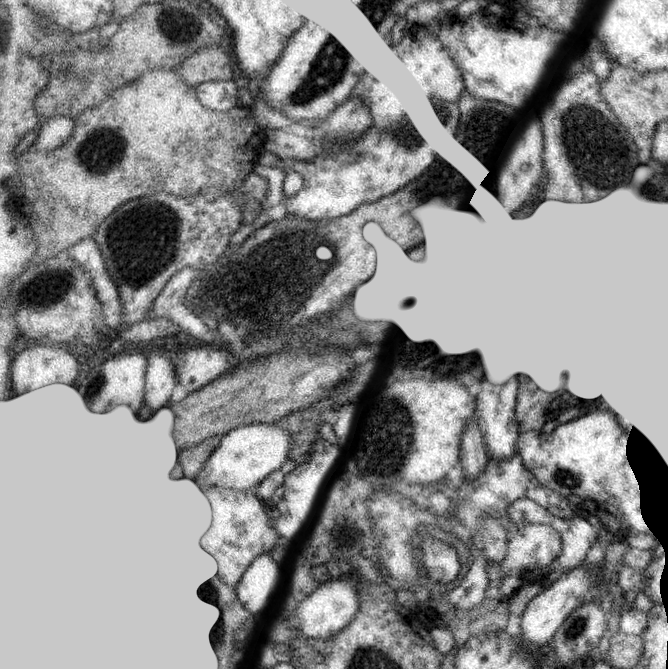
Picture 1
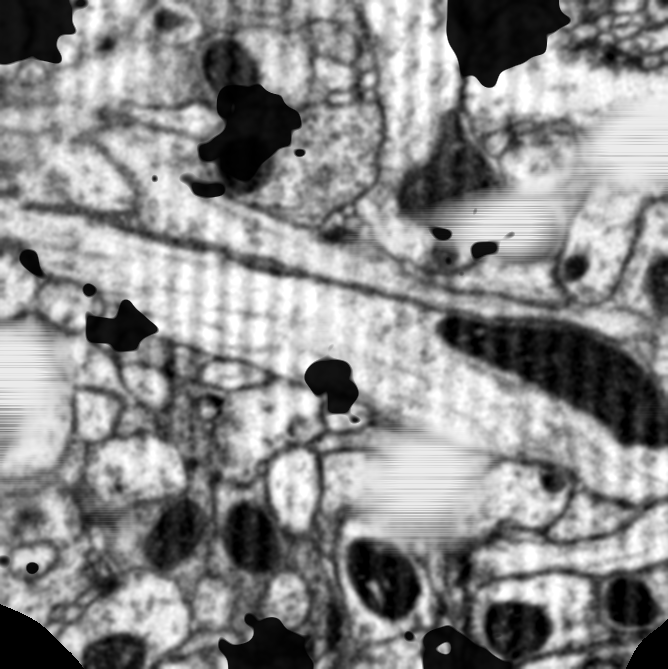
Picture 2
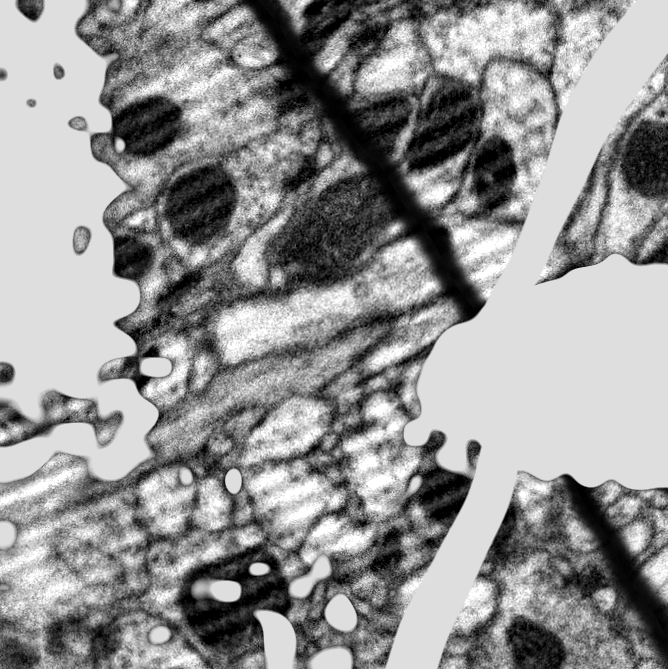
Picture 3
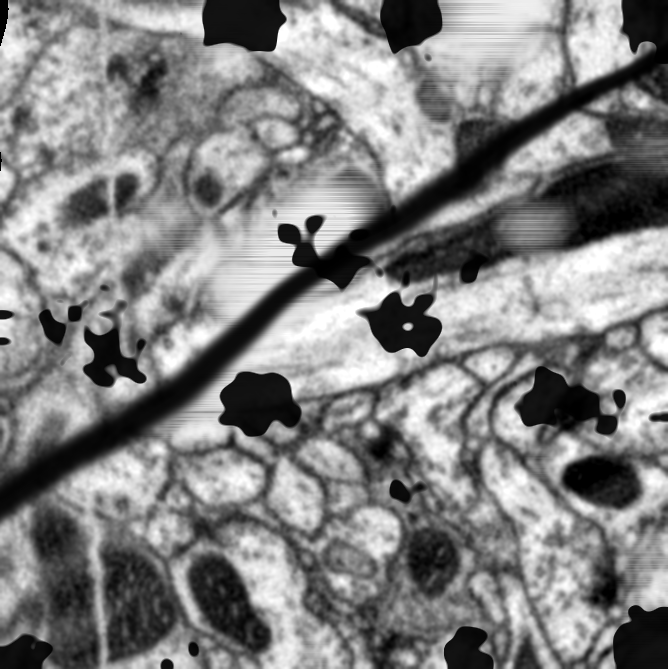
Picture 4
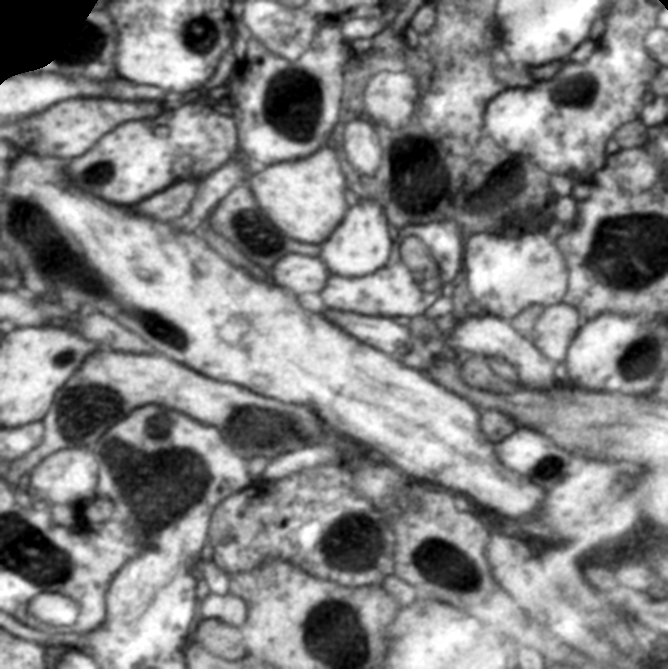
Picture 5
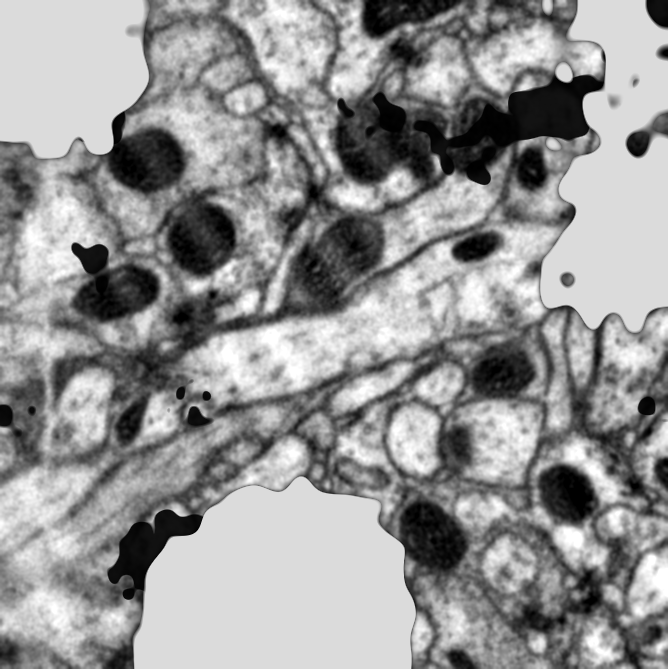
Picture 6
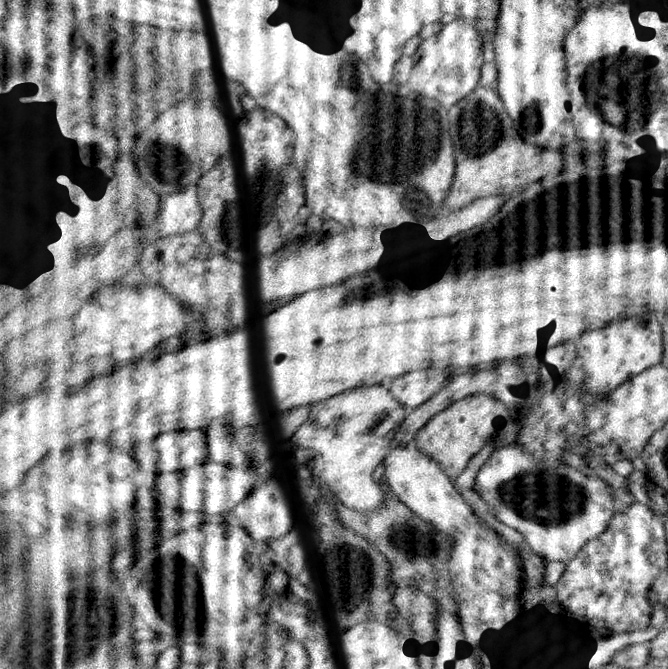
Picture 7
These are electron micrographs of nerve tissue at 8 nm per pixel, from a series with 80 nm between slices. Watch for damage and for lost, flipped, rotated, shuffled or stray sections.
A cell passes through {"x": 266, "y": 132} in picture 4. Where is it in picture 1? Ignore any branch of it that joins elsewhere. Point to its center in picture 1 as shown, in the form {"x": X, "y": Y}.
{"x": 221, "y": 96}

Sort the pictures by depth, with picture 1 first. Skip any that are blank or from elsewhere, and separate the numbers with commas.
1, 3, 6, 5, 2, 7, 4

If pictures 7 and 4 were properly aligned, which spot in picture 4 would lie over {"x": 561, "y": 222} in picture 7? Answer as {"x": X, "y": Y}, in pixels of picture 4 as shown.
{"x": 616, "y": 202}

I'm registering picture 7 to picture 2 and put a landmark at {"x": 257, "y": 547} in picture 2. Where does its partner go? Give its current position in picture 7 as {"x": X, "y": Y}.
{"x": 423, "y": 545}

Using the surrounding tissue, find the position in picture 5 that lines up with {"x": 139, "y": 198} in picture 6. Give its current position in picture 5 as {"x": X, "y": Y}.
{"x": 365, "y": 618}

